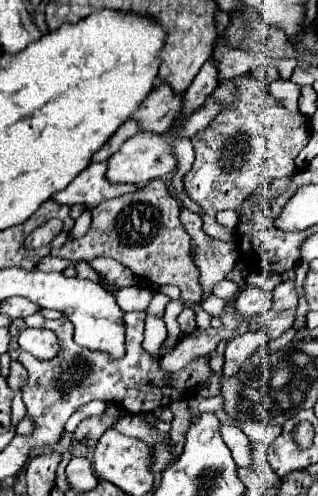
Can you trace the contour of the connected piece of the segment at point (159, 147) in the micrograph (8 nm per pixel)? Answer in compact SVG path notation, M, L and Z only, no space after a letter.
M138 132L136 136L128 138L116 154L108 158L106 178L112 184L146 184L170 172L174 172L174 156L170 154L170 134L166 132L164 136L156 136Z

